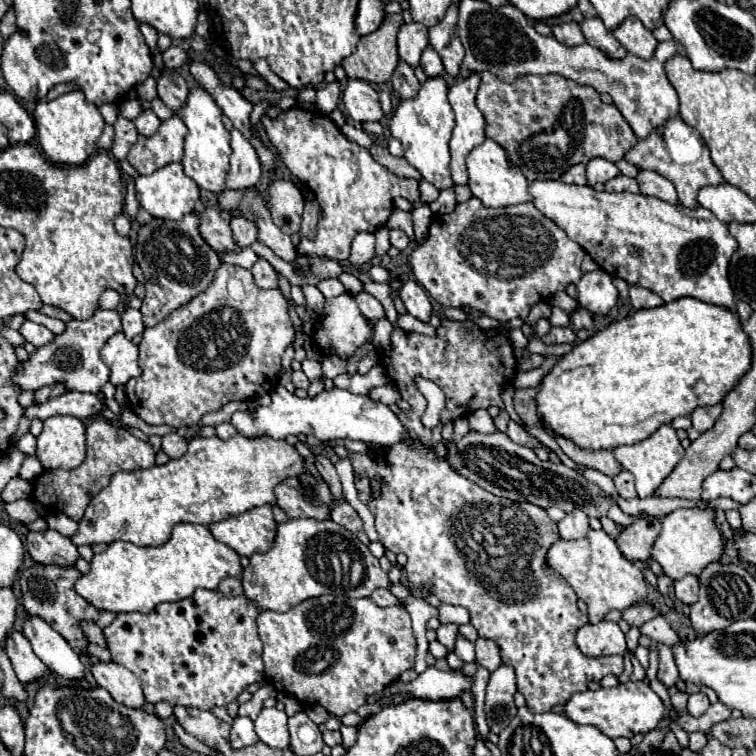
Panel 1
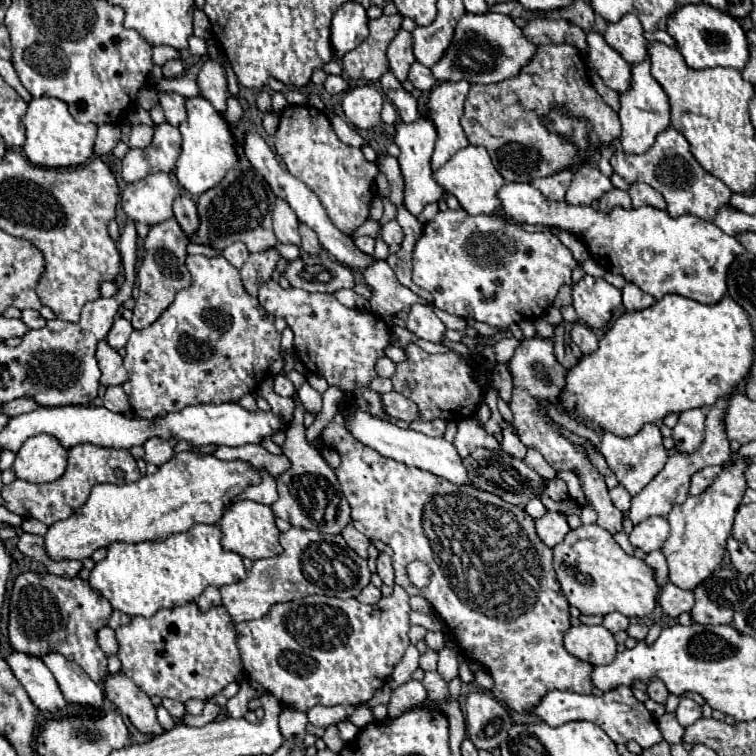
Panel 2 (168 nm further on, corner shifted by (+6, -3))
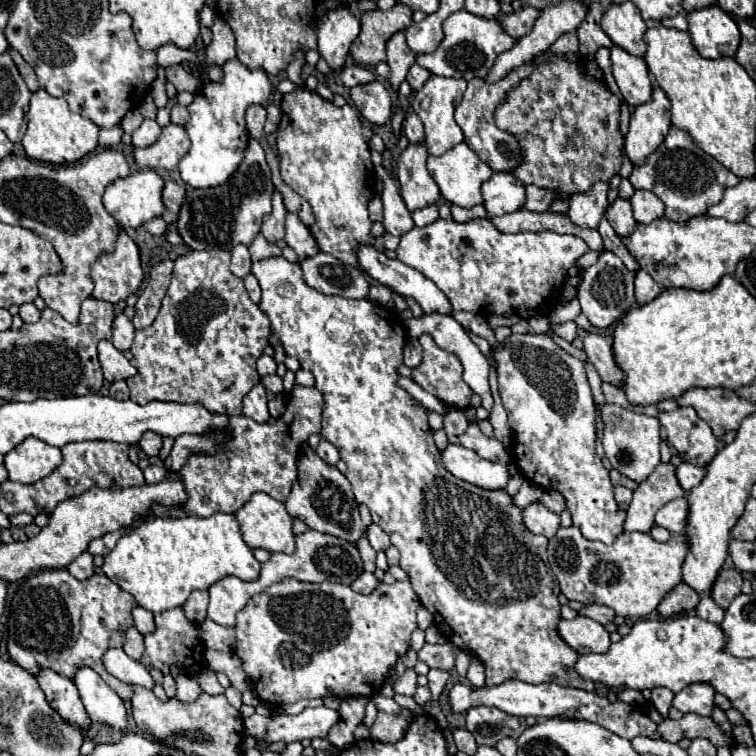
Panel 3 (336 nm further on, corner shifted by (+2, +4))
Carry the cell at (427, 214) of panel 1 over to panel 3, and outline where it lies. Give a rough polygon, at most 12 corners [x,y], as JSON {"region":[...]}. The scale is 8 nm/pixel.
{"region":[[424,141],[398,157],[400,195],[410,211],[440,199]]}

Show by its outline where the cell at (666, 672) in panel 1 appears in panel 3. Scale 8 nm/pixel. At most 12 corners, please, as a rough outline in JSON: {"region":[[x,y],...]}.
{"region":[[666,687],[652,689],[652,705],[668,717],[674,693]]}

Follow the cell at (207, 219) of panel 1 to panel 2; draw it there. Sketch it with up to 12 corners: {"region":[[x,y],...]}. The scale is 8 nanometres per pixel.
{"region":[[188,196],[172,204],[180,228],[192,236],[198,228],[196,204]]}

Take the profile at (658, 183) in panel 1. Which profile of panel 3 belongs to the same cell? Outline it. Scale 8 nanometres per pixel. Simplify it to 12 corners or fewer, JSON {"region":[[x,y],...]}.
{"region":[[652,191],[630,197],[634,219],[650,223],[664,215],[664,203]]}

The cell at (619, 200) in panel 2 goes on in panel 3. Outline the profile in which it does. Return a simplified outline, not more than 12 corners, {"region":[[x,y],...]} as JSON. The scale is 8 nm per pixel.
{"region":[[616,197],[606,219],[622,237],[636,225],[628,199]]}

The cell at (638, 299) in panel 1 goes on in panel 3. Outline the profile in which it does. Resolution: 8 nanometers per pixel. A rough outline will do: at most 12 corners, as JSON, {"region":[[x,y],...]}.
{"region":[[642,269],[636,271],[634,295],[644,305],[662,287]]}

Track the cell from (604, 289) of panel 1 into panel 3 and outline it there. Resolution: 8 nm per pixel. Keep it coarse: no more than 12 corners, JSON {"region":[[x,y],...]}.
{"region":[[612,251],[584,271],[578,301],[606,329],[634,303],[634,273]]}

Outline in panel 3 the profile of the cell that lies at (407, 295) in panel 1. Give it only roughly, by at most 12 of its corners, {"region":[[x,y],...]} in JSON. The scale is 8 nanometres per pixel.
{"region":[[434,311],[404,321],[464,367],[464,381],[492,409],[490,365],[454,317]]}

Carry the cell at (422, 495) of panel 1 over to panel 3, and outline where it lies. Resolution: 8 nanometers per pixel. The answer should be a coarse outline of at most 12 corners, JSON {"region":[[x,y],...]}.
{"region":[[252,263],[272,345],[454,645],[594,691],[548,539],[450,475],[396,385],[406,329]]}

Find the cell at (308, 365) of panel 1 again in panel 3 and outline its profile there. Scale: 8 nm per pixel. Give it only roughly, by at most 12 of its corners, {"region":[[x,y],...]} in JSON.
{"region":[[320,439],[316,453],[336,465],[338,449],[330,441]]}

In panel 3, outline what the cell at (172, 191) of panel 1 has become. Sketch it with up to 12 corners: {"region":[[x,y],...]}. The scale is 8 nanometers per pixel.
{"region":[[152,169],[114,181],[104,205],[120,227],[164,213],[164,179]]}

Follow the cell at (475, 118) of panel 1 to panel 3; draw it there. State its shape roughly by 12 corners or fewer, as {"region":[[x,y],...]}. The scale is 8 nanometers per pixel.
{"region":[[432,75],[412,109],[430,155],[464,141],[454,109],[466,79]]}

